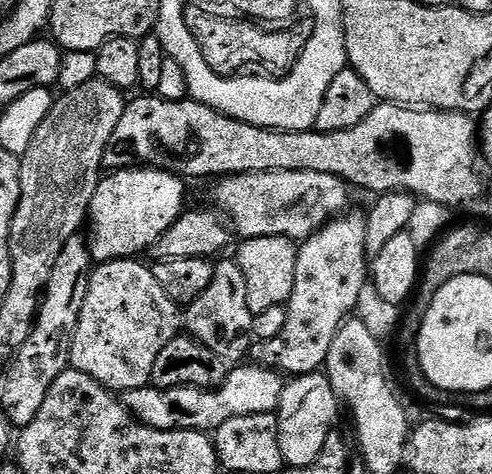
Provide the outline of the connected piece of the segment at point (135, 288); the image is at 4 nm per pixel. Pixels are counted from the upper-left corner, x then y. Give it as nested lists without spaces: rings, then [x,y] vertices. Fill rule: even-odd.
[[[138,258],[129,260],[109,260],[107,264],[98,264],[90,274],[90,293],[84,302],[84,310],[80,310],[80,322],[76,326],[76,334],[72,342],[72,354],[70,355],[70,363],[76,370],[80,370],[105,384],[111,390],[119,390],[123,393],[130,392],[134,388],[144,388],[151,383],[150,375],[156,366],[156,358],[160,358],[160,350],[164,350],[164,346],[168,346],[168,342],[172,342],[174,336],[179,335],[184,328],[184,312],[180,309],[179,301],[174,300],[169,294],[165,286],[158,281],[157,271],[152,267],[145,268],[143,261]]]

